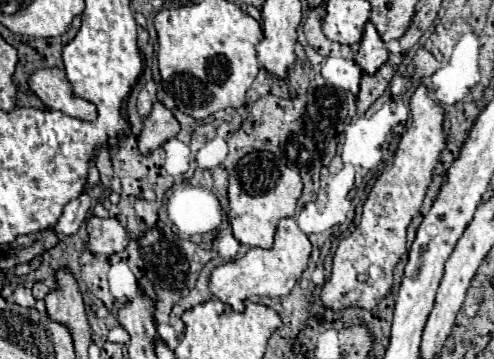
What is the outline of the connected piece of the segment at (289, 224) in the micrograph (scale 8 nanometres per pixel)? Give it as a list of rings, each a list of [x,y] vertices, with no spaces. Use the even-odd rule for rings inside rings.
[[[284,218],[280,220],[278,224],[278,232],[276,232],[276,240],[274,240],[274,246],[264,250],[264,248],[250,248],[242,258],[236,258],[236,260],[230,260],[226,264],[220,264],[212,270],[210,274],[210,280],[208,280],[208,288],[212,292],[212,296],[216,300],[220,300],[222,304],[230,306],[234,312],[242,312],[244,310],[244,300],[250,298],[250,296],[286,296],[294,286],[296,282],[300,280],[302,272],[306,270],[308,266],[308,258],[310,258],[310,252],[312,252],[312,246],[310,246],[310,240],[308,236],[298,228],[296,220],[294,218]]]

